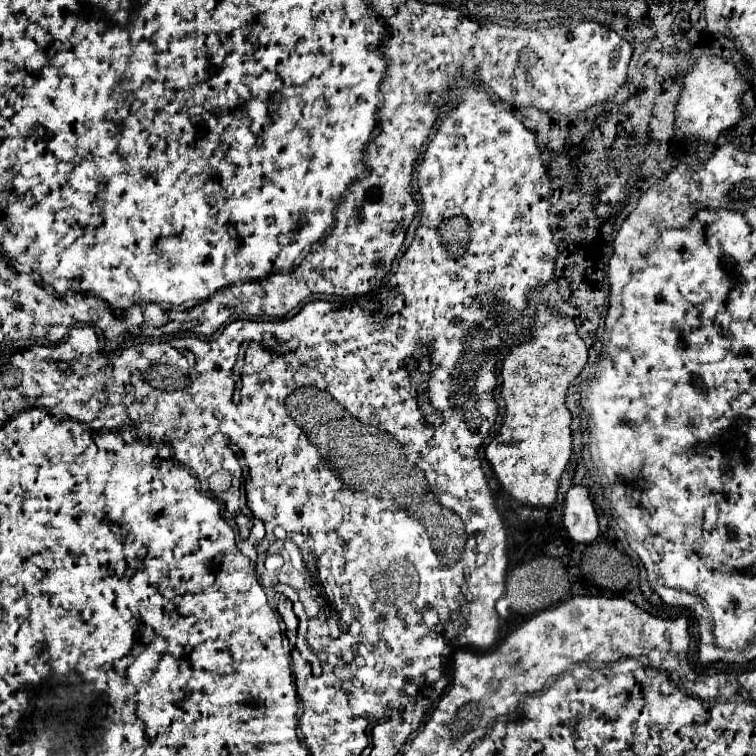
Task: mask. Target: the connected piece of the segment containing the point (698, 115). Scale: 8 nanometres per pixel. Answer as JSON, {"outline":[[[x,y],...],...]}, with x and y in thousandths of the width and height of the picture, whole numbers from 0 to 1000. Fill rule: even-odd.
{"outline":[[[927,74],[919,87],[906,98],[903,122],[896,138],[896,156],[893,156],[893,175],[898,183],[917,183],[946,188],[948,180],[972,167],[980,151],[980,124],[985,122],[988,111],[980,106],[970,82],[948,77],[948,74]]]}

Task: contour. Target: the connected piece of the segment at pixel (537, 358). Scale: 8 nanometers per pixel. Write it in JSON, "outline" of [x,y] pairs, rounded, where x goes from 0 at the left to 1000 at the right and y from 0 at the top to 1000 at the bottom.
{"outline":[[[710,402],[708,407],[708,434],[700,444],[700,450],[679,458],[673,468],[665,476],[663,484],[663,526],[668,532],[668,550],[665,563],[655,574],[655,579],[642,593],[642,606],[649,614],[649,622],[665,648],[694,669],[731,669],[737,659],[739,632],[753,611],[755,603],[755,548],[747,537],[747,519],[753,508],[761,503],[761,497],[771,489],[776,481],[776,458],[766,447],[763,434],[755,421],[737,415],[734,410],[726,410],[721,402]]]}

